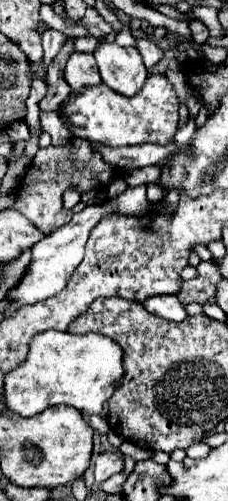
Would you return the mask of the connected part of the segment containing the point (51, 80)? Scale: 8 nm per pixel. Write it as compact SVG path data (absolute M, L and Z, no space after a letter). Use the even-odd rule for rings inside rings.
M66 37L60 53L50 61L48 65L48 73L46 73L46 95L44 99L38 103L40 111L50 113L50 111L58 111L62 101L70 95L70 85L64 79L64 65L70 57L70 53L74 51L74 41L76 37Z

